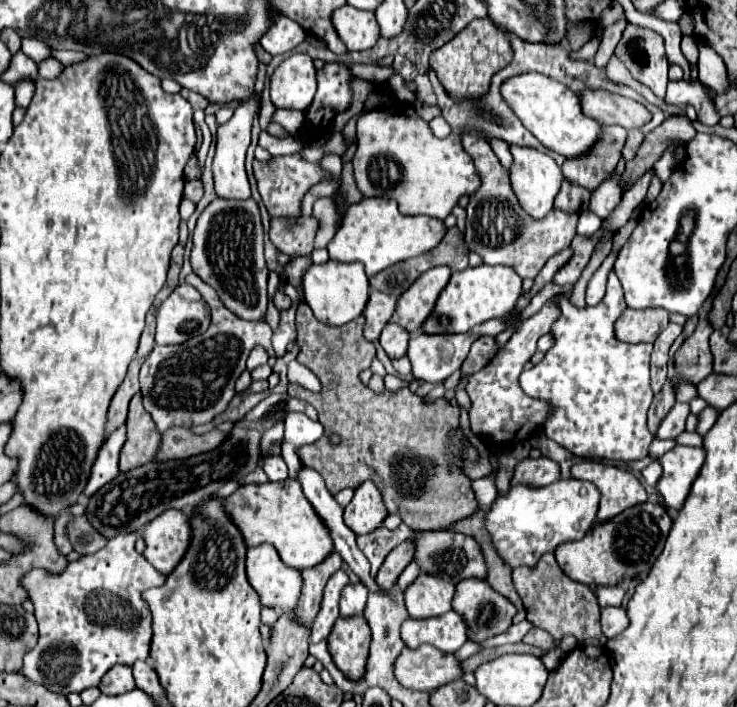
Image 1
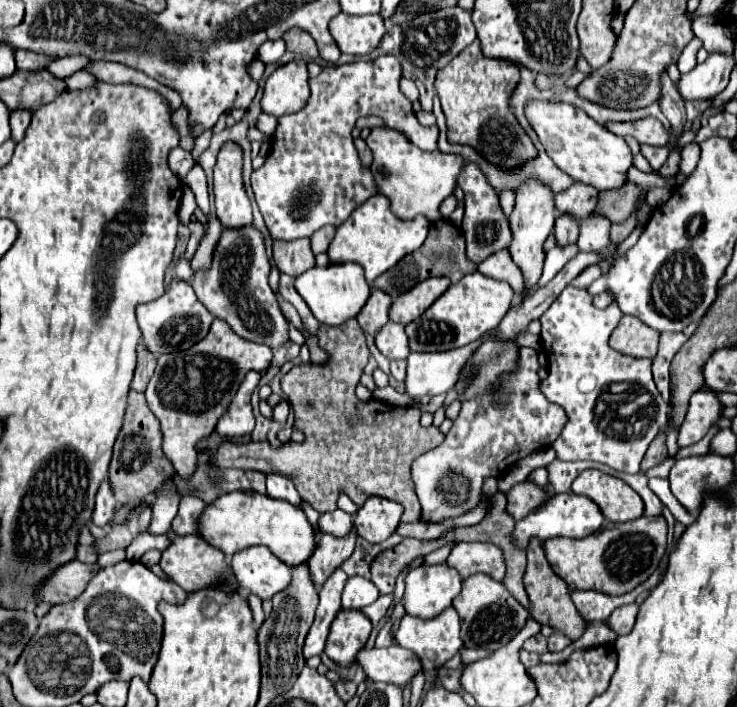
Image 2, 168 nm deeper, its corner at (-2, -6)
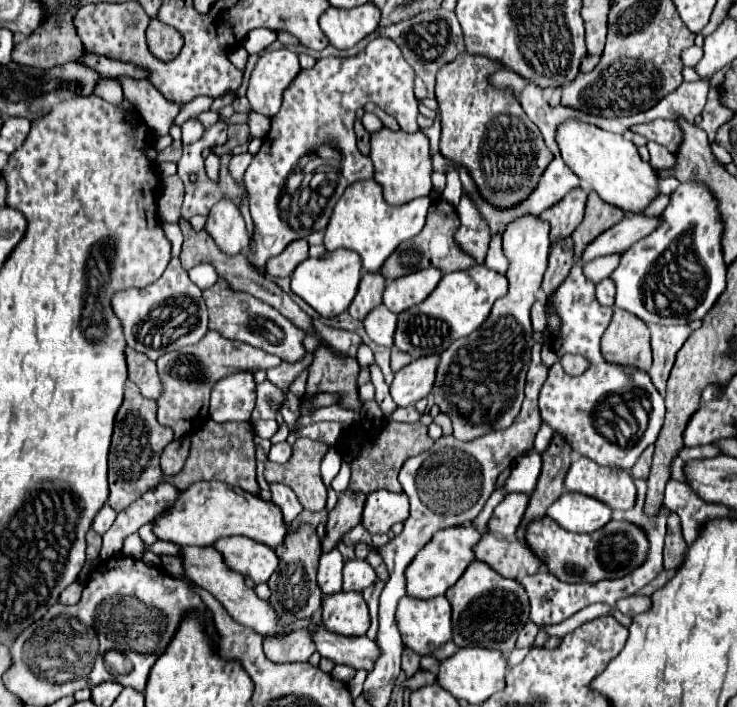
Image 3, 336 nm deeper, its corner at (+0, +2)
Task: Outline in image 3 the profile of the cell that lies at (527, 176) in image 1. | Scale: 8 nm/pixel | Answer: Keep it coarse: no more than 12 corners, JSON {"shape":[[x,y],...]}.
{"shape":[[508,226],[508,292],[440,354],[434,404],[466,442],[522,406],[550,228]]}

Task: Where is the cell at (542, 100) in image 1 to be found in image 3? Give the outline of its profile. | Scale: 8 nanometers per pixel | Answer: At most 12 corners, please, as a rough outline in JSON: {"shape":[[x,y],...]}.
{"shape":[[570,120],[568,168],[608,204],[642,214],[658,172],[620,134]]}

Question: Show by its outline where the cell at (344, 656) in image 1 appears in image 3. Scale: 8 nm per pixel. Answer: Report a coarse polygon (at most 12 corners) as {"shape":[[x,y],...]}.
{"shape":[[360,592],[324,596],[322,624],[344,636],[370,628]]}

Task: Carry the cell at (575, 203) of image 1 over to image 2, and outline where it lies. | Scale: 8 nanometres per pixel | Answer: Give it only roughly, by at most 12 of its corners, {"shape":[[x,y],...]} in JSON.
{"shape":[[558,216],[554,234],[558,246],[578,240],[576,220]]}

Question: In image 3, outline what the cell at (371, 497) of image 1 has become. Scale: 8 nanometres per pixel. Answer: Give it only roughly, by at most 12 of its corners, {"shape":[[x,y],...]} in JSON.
{"shape":[[368,494],[362,524],[384,534],[408,518],[408,496]]}

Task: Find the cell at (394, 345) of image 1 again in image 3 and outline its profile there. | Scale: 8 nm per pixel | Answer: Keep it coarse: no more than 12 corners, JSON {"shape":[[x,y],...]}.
{"shape":[[384,304],[362,324],[372,342],[394,346],[396,314]]}

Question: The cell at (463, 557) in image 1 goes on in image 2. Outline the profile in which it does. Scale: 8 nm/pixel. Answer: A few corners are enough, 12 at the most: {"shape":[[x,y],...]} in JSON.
{"shape":[[458,542],[446,558],[462,578],[484,572],[502,580],[502,550]]}

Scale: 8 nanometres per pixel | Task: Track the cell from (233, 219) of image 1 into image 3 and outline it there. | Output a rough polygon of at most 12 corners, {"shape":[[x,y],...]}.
{"shape":[[230,290],[202,294],[210,330],[292,364],[306,332],[270,304]]}

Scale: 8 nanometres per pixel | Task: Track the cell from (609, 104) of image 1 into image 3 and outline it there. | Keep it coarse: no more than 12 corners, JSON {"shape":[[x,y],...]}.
{"shape":[[672,120],[634,126],[632,132],[678,152],[682,130]]}

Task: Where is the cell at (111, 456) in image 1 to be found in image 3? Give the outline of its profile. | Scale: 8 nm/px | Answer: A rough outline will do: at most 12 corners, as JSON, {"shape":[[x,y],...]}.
{"shape":[[106,506],[96,514],[92,530],[102,534],[112,526],[116,512]]}

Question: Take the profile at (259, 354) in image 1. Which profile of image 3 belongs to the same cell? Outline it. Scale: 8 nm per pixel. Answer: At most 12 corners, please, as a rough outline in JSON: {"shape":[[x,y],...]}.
{"shape":[[250,372],[214,384],[210,420],[250,420],[256,384]]}

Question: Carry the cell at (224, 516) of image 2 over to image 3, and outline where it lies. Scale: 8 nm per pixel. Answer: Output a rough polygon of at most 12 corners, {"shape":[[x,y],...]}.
{"shape":[[198,482],[154,518],[158,540],[212,546],[242,534],[270,548],[274,502]]}

